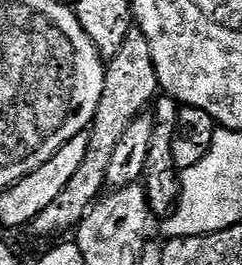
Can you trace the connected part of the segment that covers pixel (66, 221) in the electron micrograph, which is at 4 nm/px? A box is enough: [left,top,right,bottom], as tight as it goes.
[29,27,160,237]

